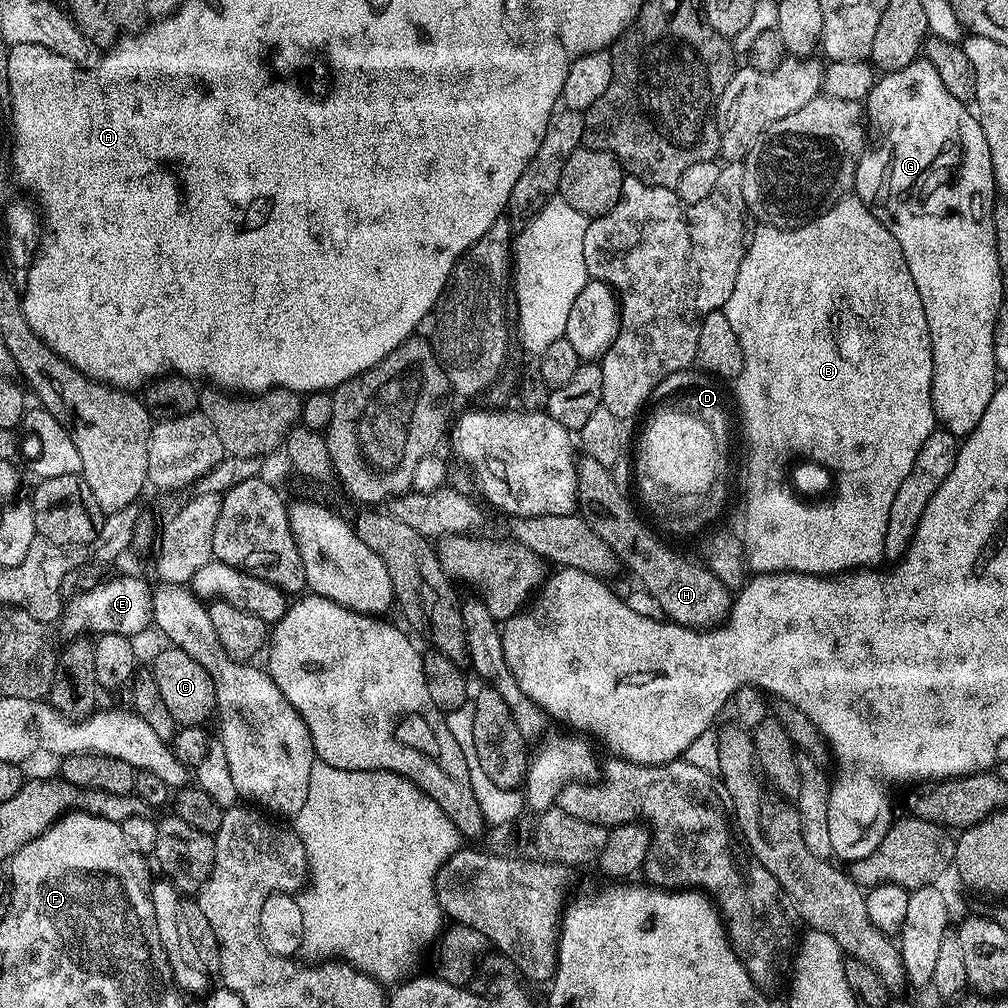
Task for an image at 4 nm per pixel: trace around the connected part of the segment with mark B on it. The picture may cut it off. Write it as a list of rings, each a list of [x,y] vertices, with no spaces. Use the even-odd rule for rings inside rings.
[[[855,194],[845,196],[819,218],[800,228],[775,228],[760,224],[757,229],[747,241],[742,266],[738,270],[738,282],[734,282],[734,294],[730,294],[722,311],[726,318],[730,318],[734,332],[740,334],[745,355],[748,355],[744,376],[740,380],[740,398],[752,438],[754,474],[762,474],[762,506],[778,506],[778,522],[802,522],[802,572],[811,576],[831,576],[860,570],[875,565],[872,563],[884,556],[886,522],[890,522],[890,505],[894,503],[894,494],[898,494],[902,478],[910,474],[910,466],[914,466],[914,458],[918,458],[922,442],[926,442],[926,438],[930,438],[930,434],[938,428],[932,405],[932,343],[926,310],[922,310],[922,294],[918,294],[918,286],[914,286],[914,278],[910,278],[910,266],[906,266],[902,246],[894,242],[894,234],[890,234],[890,230],[886,230],[886,226],[874,218],[871,210]],[[797,458],[816,461],[828,469],[834,481],[829,500],[820,498],[813,502],[798,494],[789,483],[786,473]]]

